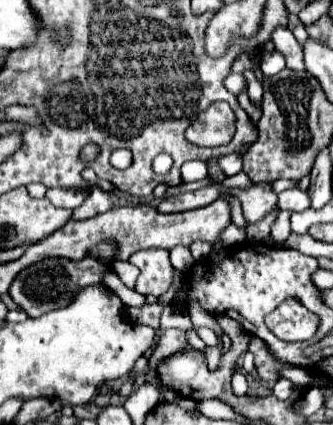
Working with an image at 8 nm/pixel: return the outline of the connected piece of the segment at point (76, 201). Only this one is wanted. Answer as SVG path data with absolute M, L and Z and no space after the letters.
M53 188L47 190L45 196L59 208L79 208L85 202L87 192L79 188Z

